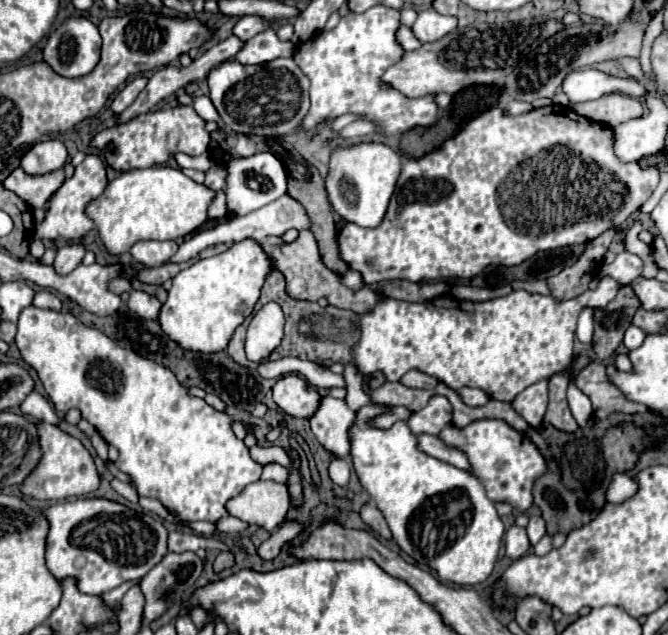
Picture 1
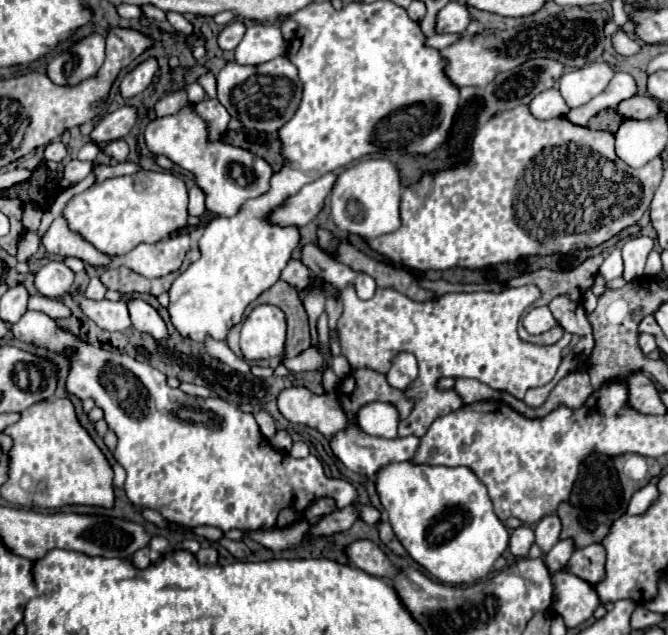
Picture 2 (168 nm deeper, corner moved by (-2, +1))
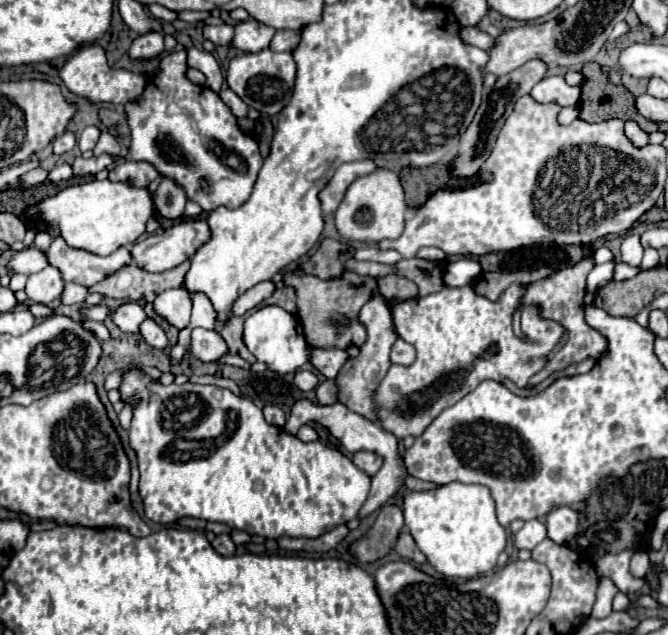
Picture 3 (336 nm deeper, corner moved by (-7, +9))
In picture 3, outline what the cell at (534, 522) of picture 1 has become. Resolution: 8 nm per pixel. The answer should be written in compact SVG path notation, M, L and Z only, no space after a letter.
M571 506L555 508L547 516L547 534L551 540L557 540L557 544L565 544L579 534L581 520L585 520L585 514Z

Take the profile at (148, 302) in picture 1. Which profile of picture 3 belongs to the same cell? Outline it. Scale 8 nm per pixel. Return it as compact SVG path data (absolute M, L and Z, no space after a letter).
M149 318L141 324L141 336L143 336L143 340L147 342L147 346L157 348L157 350L163 350L163 348L169 344L165 332L163 332L153 320L149 320Z

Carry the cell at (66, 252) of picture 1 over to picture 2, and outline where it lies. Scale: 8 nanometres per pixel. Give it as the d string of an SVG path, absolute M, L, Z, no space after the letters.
M52 260L36 274L36 288L46 298L58 298L70 290L74 282L74 272L64 264L64 260Z

